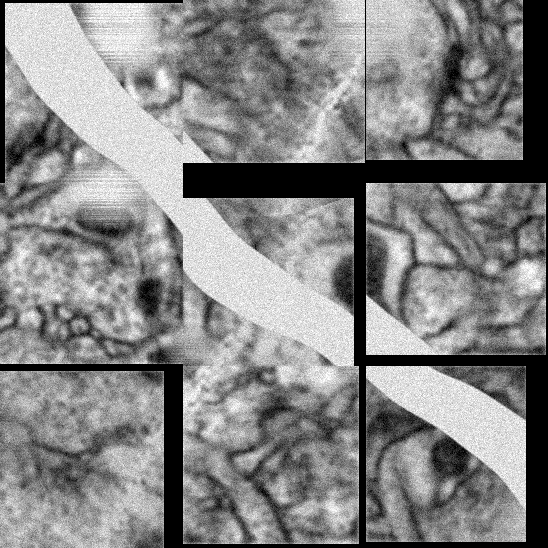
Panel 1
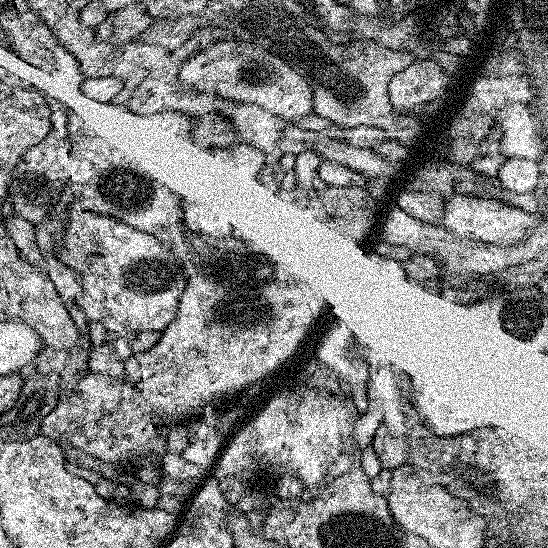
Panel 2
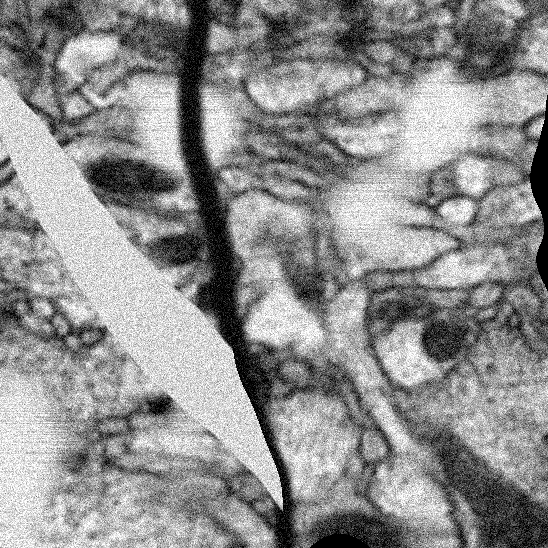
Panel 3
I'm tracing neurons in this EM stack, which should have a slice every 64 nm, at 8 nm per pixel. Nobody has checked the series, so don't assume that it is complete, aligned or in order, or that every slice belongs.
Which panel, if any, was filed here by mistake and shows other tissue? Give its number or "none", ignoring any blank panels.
none

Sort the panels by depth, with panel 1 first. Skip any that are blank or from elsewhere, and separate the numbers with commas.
1, 3, 2

